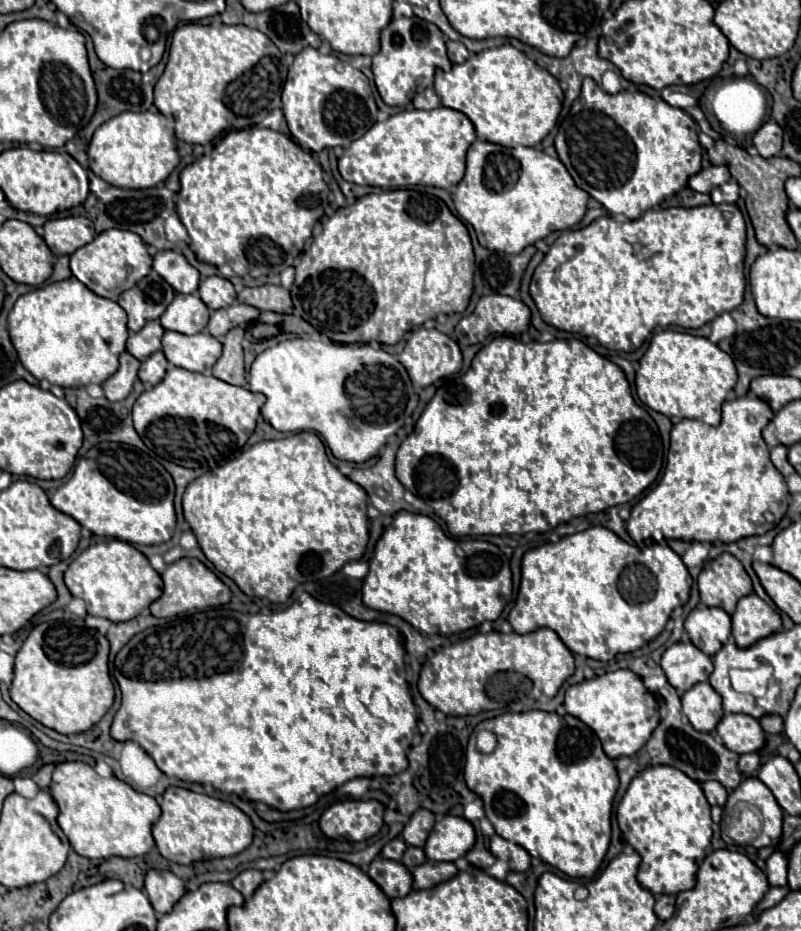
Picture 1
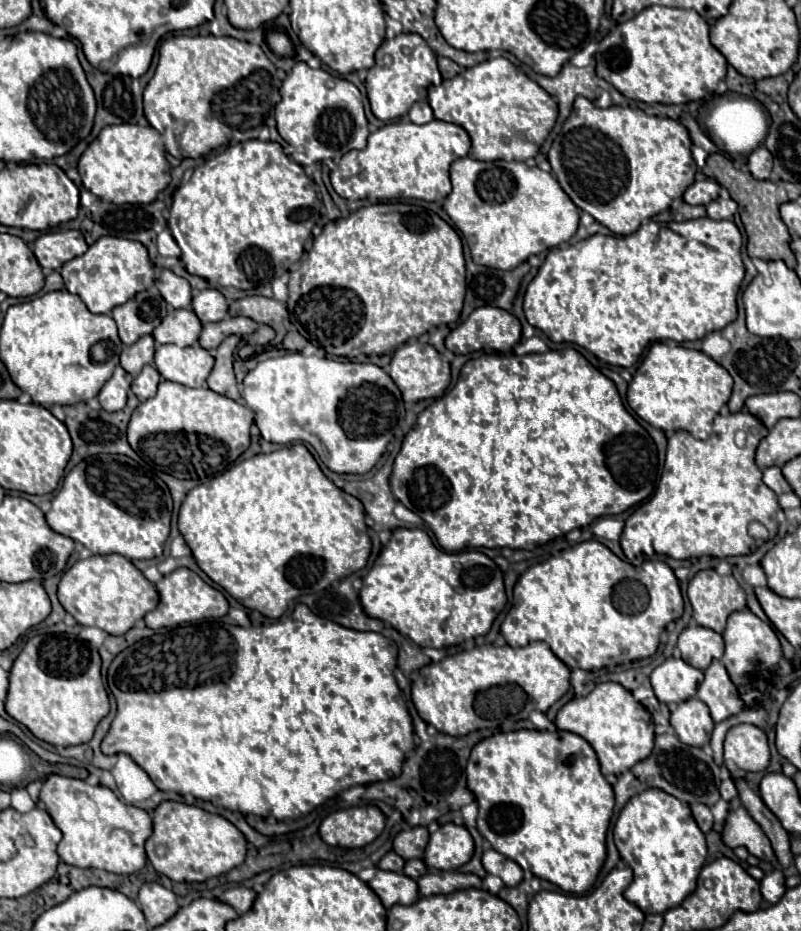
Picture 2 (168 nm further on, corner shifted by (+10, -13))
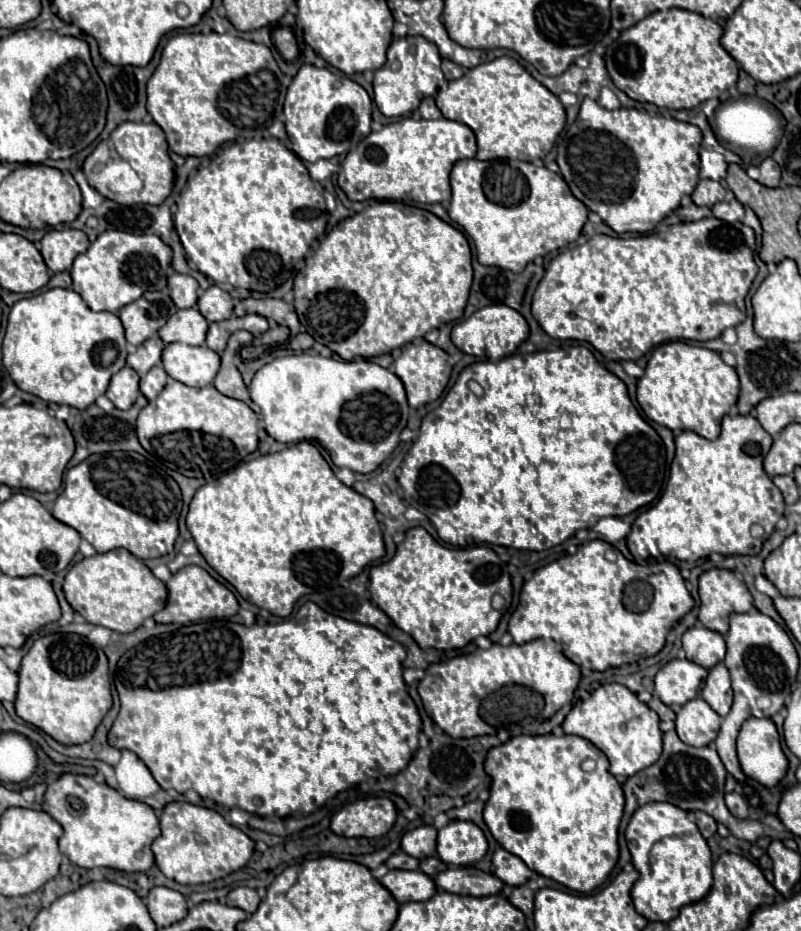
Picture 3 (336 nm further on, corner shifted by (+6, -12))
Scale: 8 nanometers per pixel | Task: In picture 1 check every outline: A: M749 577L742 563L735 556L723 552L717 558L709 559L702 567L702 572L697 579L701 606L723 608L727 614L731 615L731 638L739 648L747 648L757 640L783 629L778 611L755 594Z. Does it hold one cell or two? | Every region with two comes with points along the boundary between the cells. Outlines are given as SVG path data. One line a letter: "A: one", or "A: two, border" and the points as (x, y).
A: two, border (752, 591), (744, 595), (736, 603), (734, 612), (731, 615)

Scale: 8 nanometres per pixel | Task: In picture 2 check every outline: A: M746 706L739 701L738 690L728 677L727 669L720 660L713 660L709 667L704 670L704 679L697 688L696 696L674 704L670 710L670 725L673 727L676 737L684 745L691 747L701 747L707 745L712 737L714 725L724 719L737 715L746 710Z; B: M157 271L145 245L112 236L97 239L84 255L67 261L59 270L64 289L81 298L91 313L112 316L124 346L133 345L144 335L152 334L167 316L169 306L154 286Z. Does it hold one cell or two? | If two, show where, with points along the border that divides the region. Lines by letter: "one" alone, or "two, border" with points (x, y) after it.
A: two, border (696, 695), (708, 708), (710, 717), (715, 724)
B: two, border (154, 286), (136, 292), (126, 301), (118, 304), (111, 311), (111, 314)

